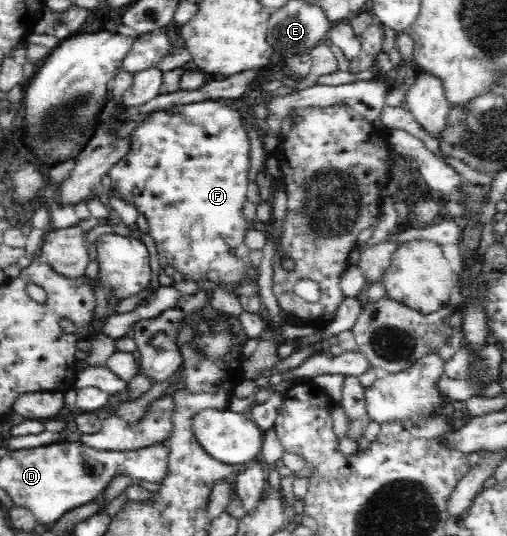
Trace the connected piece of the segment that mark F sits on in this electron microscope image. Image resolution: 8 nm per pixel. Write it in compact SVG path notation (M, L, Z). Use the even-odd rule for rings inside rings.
M204 100L149 113L130 133L131 150L109 170L113 196L125 203L131 202L144 214L159 256L164 256L168 265L181 272L184 281L213 281L238 297L234 295L236 284L246 275L258 278L257 269L250 265L248 253L243 250L244 234L252 226L245 221L248 217L245 200L249 186L250 142L240 113L220 101ZM230 248L241 250L231 254Z

